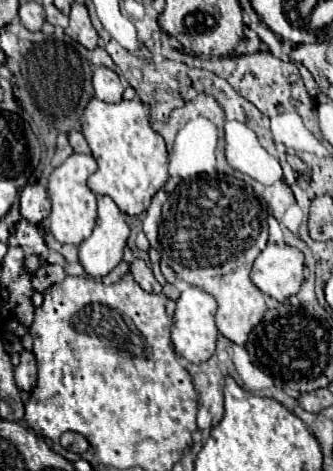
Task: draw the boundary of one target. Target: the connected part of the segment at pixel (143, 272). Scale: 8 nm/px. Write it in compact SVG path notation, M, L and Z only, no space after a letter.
M135 259L131 263L131 273L135 277L135 281L145 289L145 291L151 291L151 293L159 293L161 291L161 285L157 283L151 267L143 261L143 259Z

